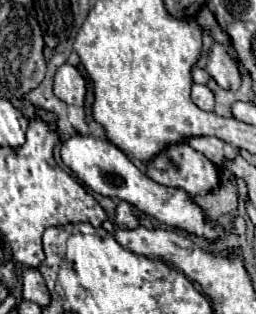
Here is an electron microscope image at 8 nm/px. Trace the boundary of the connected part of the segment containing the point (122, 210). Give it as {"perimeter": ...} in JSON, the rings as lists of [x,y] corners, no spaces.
{"perimeter":[[[119,202],[117,204],[117,216],[115,216],[115,224],[123,230],[133,230],[139,226],[139,220],[135,218],[135,214],[131,212],[131,206],[127,202]]]}

